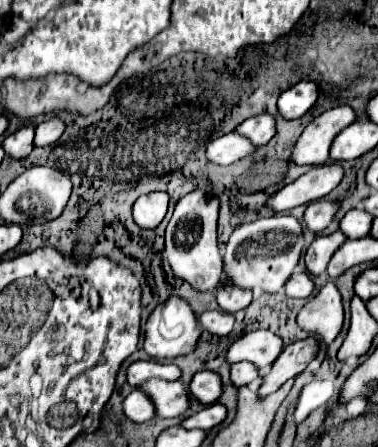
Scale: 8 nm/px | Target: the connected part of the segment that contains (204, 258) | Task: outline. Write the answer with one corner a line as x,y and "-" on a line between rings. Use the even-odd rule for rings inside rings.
193,190
177,202
165,232
165,252
175,276
187,280
199,292
207,292
221,282
223,256
217,244
217,218
219,198
205,190

